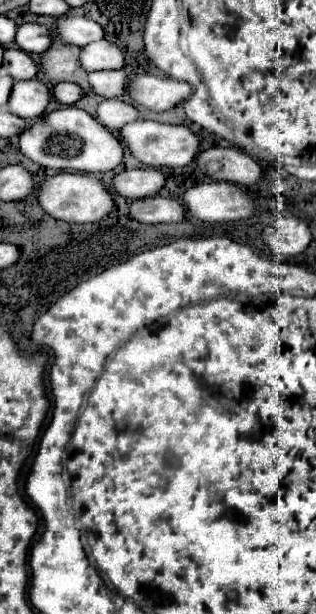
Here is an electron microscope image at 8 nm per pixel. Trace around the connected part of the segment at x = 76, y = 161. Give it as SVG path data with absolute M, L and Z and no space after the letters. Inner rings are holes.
M76 106L54 110L34 122L24 134L20 134L20 152L44 168L74 172L108 172L120 166L124 158L120 140L86 110Z

